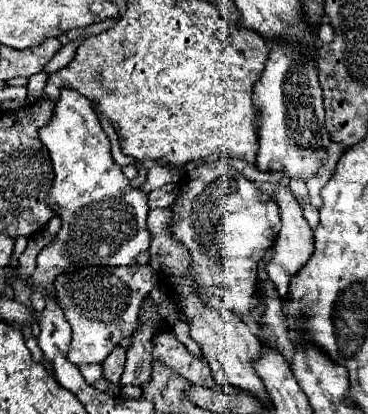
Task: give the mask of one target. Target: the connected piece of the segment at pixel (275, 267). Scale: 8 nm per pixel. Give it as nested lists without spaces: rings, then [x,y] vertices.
[[[280,188],[276,192],[274,200],[280,206],[282,228],[276,238],[274,250],[266,262],[266,272],[268,272],[268,278],[272,280],[276,292],[280,292],[280,298],[284,300],[284,298],[288,298],[288,284],[290,284],[292,276],[296,276],[296,272],[306,264],[306,260],[310,260],[310,256],[314,252],[314,236],[310,236],[310,226],[308,226],[306,218],[302,216],[302,208],[296,204],[296,200],[288,188]]]

